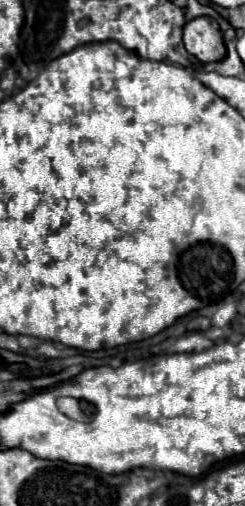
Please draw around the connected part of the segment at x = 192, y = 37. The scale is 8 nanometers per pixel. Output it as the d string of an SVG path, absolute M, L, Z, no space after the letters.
M199 16L185 24L183 44L185 50L201 62L217 62L227 54L219 24L209 16Z

